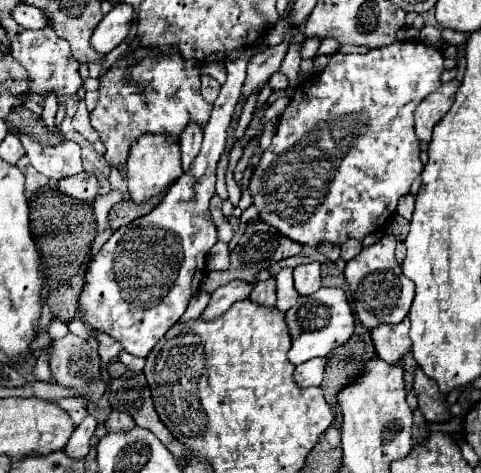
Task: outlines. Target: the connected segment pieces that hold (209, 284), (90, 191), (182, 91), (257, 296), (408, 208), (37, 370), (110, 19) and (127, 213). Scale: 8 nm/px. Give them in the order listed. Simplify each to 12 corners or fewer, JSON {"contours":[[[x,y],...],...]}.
{"contours":[[[265,223],[247,225],[227,271],[209,271],[203,291],[299,255],[303,245]],[[79,173],[57,183],[57,191],[93,201],[99,181],[93,173]],[[177,49],[105,73],[91,125],[125,167],[145,133],[179,137],[213,109]],[[275,277],[259,281],[251,301],[275,307]],[[413,195],[399,199],[397,213],[409,219],[415,209]],[[39,353],[33,367],[37,381],[51,381],[49,355]],[[115,5],[95,27],[91,47],[111,53],[127,39],[133,7]],[[161,197],[135,205],[133,201],[117,203],[109,211],[113,231],[121,225],[153,211]]]}

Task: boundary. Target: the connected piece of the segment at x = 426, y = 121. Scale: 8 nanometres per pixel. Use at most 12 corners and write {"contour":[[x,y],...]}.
{"contour":[[459,81],[443,83],[415,111],[415,133],[431,141],[451,109]]}

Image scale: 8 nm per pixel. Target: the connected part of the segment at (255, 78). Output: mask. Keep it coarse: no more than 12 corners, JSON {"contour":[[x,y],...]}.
{"contour":[[289,43],[255,53],[249,61],[243,97],[279,71]]}

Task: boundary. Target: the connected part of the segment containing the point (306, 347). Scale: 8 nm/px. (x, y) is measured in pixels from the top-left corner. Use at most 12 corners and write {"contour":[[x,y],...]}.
{"contour":[[321,287],[285,313],[289,361],[347,343],[355,317],[343,289]]}

